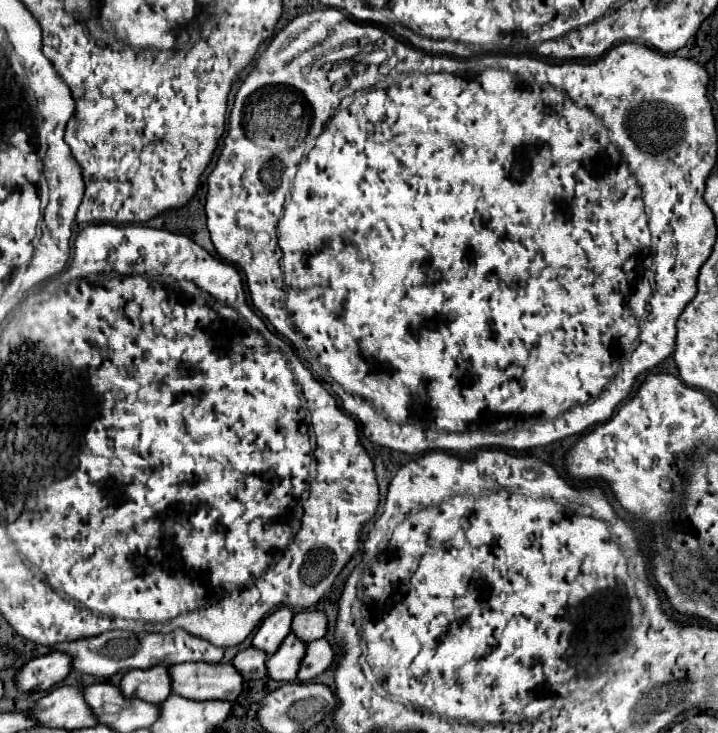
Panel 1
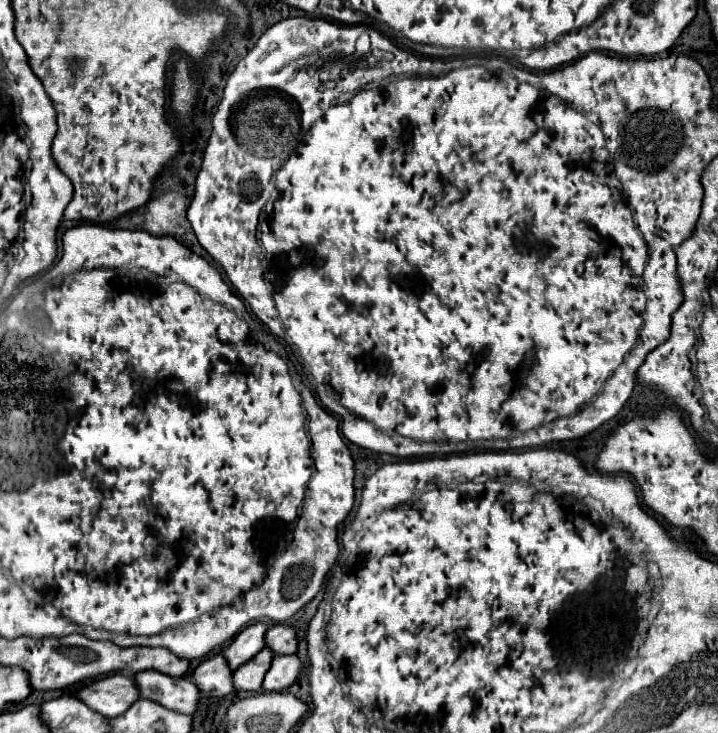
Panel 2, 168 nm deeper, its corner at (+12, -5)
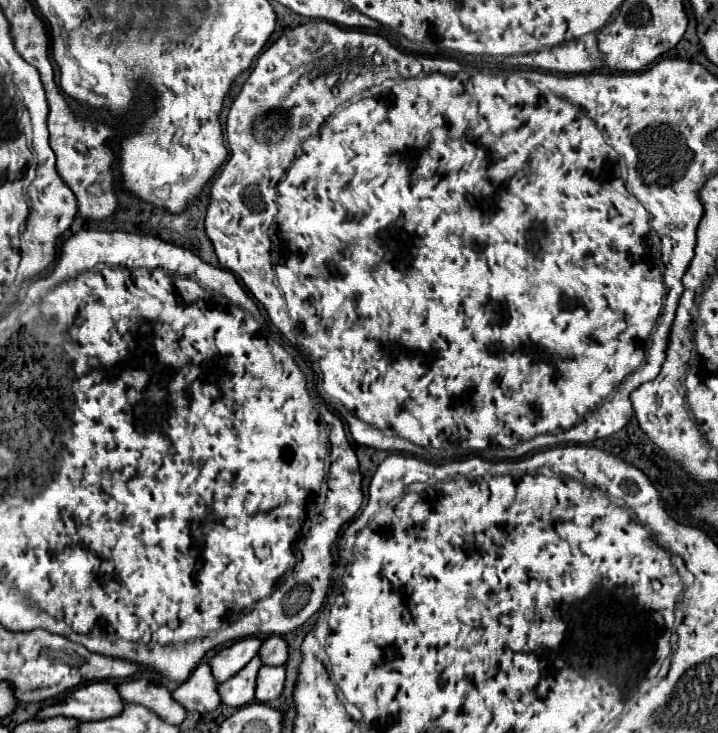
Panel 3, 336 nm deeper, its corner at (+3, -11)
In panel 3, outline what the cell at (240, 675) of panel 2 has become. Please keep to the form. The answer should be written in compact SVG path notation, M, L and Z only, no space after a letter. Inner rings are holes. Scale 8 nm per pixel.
M253 657L237 675L219 685L221 703L227 707L241 707L253 701L255 697L255 679L261 669L261 659Z

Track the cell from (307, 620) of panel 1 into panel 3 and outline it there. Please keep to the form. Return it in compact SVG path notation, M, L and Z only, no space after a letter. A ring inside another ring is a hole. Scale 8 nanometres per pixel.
M277 635L267 637L261 643L259 657L263 665L283 665L287 661L287 643Z

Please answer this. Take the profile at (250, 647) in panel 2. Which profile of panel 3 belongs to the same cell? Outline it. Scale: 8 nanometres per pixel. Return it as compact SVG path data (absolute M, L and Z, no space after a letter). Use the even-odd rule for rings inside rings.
M249 637L249 639L241 639L237 643L233 643L231 647L221 649L217 655L213 655L209 659L209 665L211 665L211 671L217 679L217 683L223 683L229 677L233 677L235 673L239 673L259 653L259 647L261 647L261 639Z

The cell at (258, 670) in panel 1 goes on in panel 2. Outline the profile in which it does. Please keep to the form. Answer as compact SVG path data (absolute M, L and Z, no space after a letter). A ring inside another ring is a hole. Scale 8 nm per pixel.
M214 655L202 661L190 675L190 679L198 685L204 697L226 697L234 693L232 673L234 671L230 669L228 661L222 655Z

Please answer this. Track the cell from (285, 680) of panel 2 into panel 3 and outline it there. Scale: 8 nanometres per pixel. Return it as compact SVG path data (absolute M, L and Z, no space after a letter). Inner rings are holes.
M261 667L257 675L255 699L261 703L277 699L283 691L283 683L285 683L285 667Z

